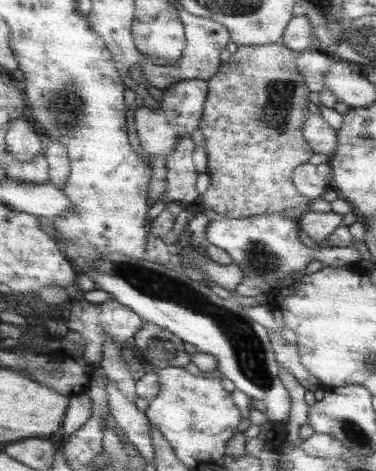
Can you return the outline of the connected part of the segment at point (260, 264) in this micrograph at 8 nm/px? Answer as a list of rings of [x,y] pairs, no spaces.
[[[264,213],[251,217],[233,219],[218,217],[210,220],[207,228],[207,239],[210,244],[227,252],[230,259],[241,268],[244,280],[234,290],[242,297],[265,296],[269,290],[278,286],[280,280],[304,270],[310,262],[318,261],[326,266],[336,266],[336,256],[326,262],[322,252],[304,245],[300,241],[299,221],[276,213]]]

